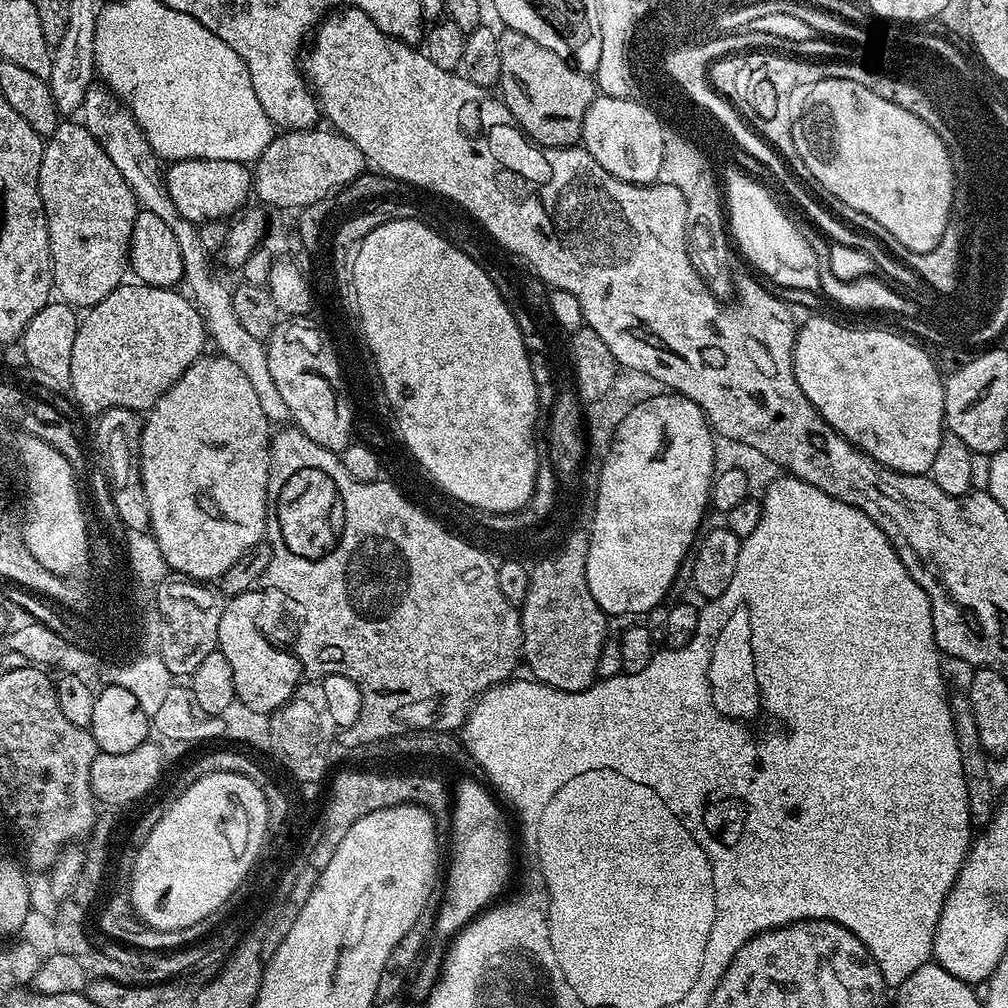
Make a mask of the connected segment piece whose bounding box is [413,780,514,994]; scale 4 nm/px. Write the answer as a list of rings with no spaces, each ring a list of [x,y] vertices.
[[[468,780],[454,788],[450,796],[452,861],[449,864],[447,861],[446,872],[448,868],[448,880],[452,882],[443,885],[448,890],[448,900],[444,905],[444,911],[434,920],[432,931],[423,945],[423,951],[414,970],[413,982],[416,976],[414,984],[421,994],[431,991],[439,979],[450,941],[497,899],[496,888],[492,884],[457,884],[454,880],[508,880],[512,876],[513,829],[512,832],[508,829],[508,824],[504,821],[504,812],[496,805],[497,797],[483,783],[481,784]]]

